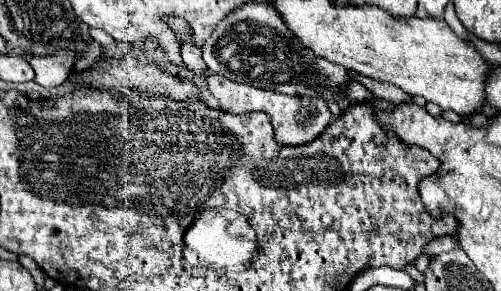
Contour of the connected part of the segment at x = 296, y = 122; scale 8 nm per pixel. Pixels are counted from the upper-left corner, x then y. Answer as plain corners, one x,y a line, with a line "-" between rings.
209,74
207,78
209,90
213,96
221,102
221,108
231,114
243,114
243,112
267,112
273,120
275,138
279,144
307,144
309,140
315,140
331,122
331,112
325,100
321,98
307,98
307,96
287,96
277,94
273,90
255,88
249,84
237,84
235,80
229,80
219,74

